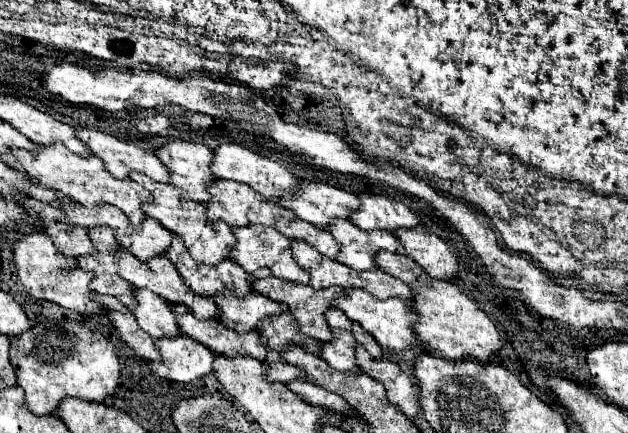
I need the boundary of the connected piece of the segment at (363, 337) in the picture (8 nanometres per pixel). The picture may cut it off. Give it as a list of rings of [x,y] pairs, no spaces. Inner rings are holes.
[[[352,325],[352,333],[354,333],[354,337],[356,337],[356,341],[358,341],[358,345],[362,345],[372,357],[376,357],[376,359],[380,359],[382,357],[382,347],[378,345],[378,341],[368,333],[368,331],[364,331],[360,325]]]

